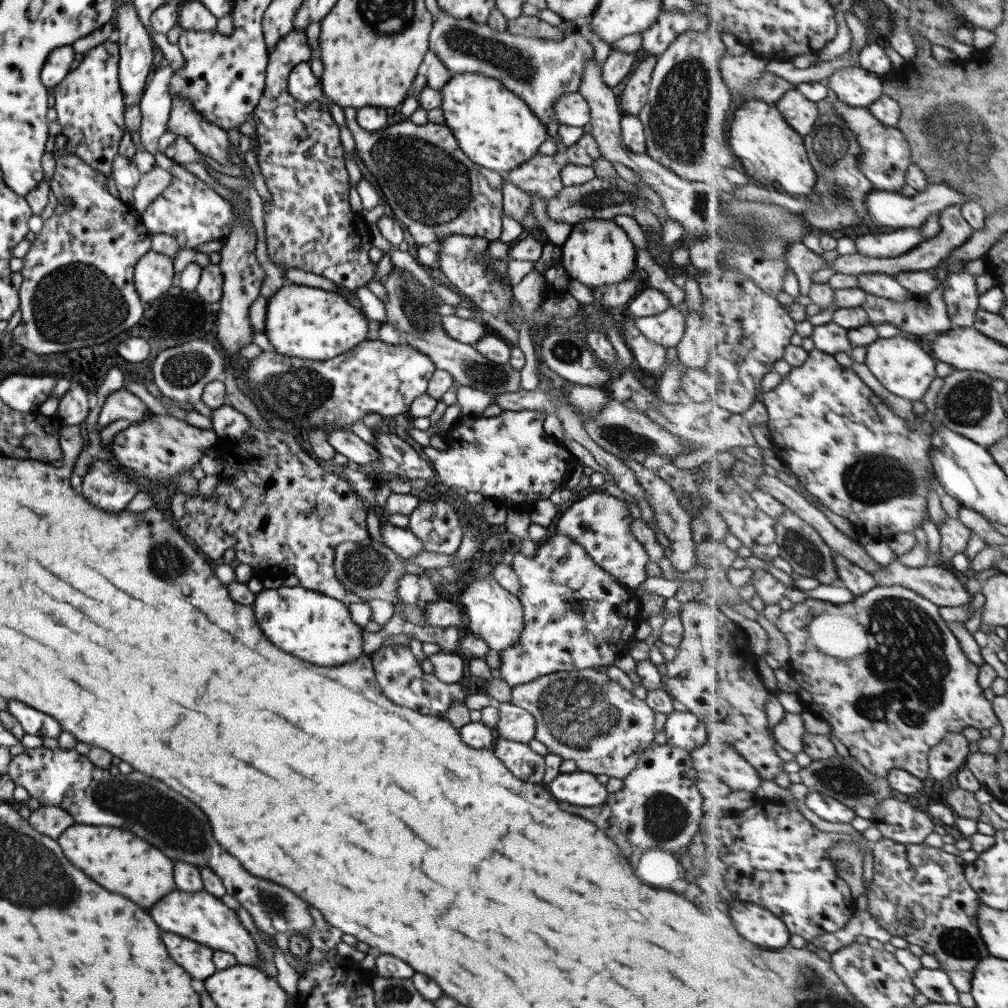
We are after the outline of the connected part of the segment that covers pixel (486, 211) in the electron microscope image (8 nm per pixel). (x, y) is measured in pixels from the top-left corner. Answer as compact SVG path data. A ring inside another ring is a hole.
M342 108L346 126L355 140L355 153L372 174L378 190L391 204L394 218L404 227L413 247L440 244L450 235L498 241L503 232L502 173L476 164L462 152L456 137L446 125L418 125L403 120L385 129L368 131L356 120L356 109Z

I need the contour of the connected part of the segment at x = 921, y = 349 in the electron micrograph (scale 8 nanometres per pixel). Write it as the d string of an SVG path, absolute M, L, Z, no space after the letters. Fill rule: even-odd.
M900 337L880 338L869 347L867 358L867 365L882 384L894 394L908 400L924 400L932 382L936 381L938 376L938 362L920 340L912 342Z

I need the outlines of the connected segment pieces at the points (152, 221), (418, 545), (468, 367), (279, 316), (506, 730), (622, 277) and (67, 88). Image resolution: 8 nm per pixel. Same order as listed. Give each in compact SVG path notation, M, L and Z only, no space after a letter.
M173 165L169 171L170 174L174 174L172 183L141 214L146 231L152 236L172 236L183 250L196 250L201 244L226 238L235 222L231 202L222 198L206 182L198 179L182 165Z
M385 517L380 523L380 534L385 545L404 559L411 559L424 551L422 540L414 532L404 527L393 526Z
M391 272L385 276L383 285L386 288L386 300L383 302L386 323L392 324L396 332L404 334L407 344L418 350L418 353L426 354L434 362L436 369L446 370L462 386L484 392L504 394L521 388L520 370L513 368L510 362L491 362L471 345L459 342L446 333L442 323L444 316L438 310L440 304L426 296L424 285L409 280L403 272Z
M286 282L266 305L265 336L278 354L325 361L367 340L368 320L342 294Z
M509 702L495 703L495 705L499 715L496 736L522 744L527 744L535 738L535 719L526 710Z
M585 219L576 223L560 248L560 264L567 274L572 280L591 289L602 285L622 284L639 271L635 266L637 253L632 240L612 219Z
M111 38L86 52L79 66L54 87L54 106L61 134L68 138L62 149L53 151L54 158L58 160L60 156L76 154L82 162L110 178L113 160L118 155L118 146L126 128L126 104L119 82L119 44Z

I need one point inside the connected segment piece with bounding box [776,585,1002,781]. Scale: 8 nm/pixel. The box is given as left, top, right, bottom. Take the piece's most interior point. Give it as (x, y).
(891, 706)

